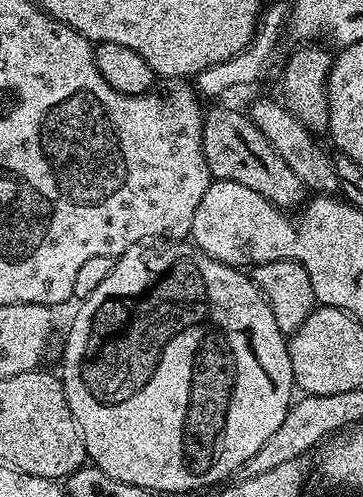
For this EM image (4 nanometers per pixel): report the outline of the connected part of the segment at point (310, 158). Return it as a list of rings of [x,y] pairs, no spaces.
[[[263,97],[260,101],[252,103],[251,109],[249,108],[249,116],[253,124],[261,131],[261,135],[265,135],[265,139],[269,139],[269,143],[273,143],[277,155],[281,155],[281,159],[285,159],[285,163],[289,163],[293,175],[297,175],[297,179],[301,179],[304,190],[315,195],[335,195],[340,192],[332,154],[327,154],[319,146],[320,138],[316,134],[310,133],[288,111],[282,100],[270,101],[269,98]]]

